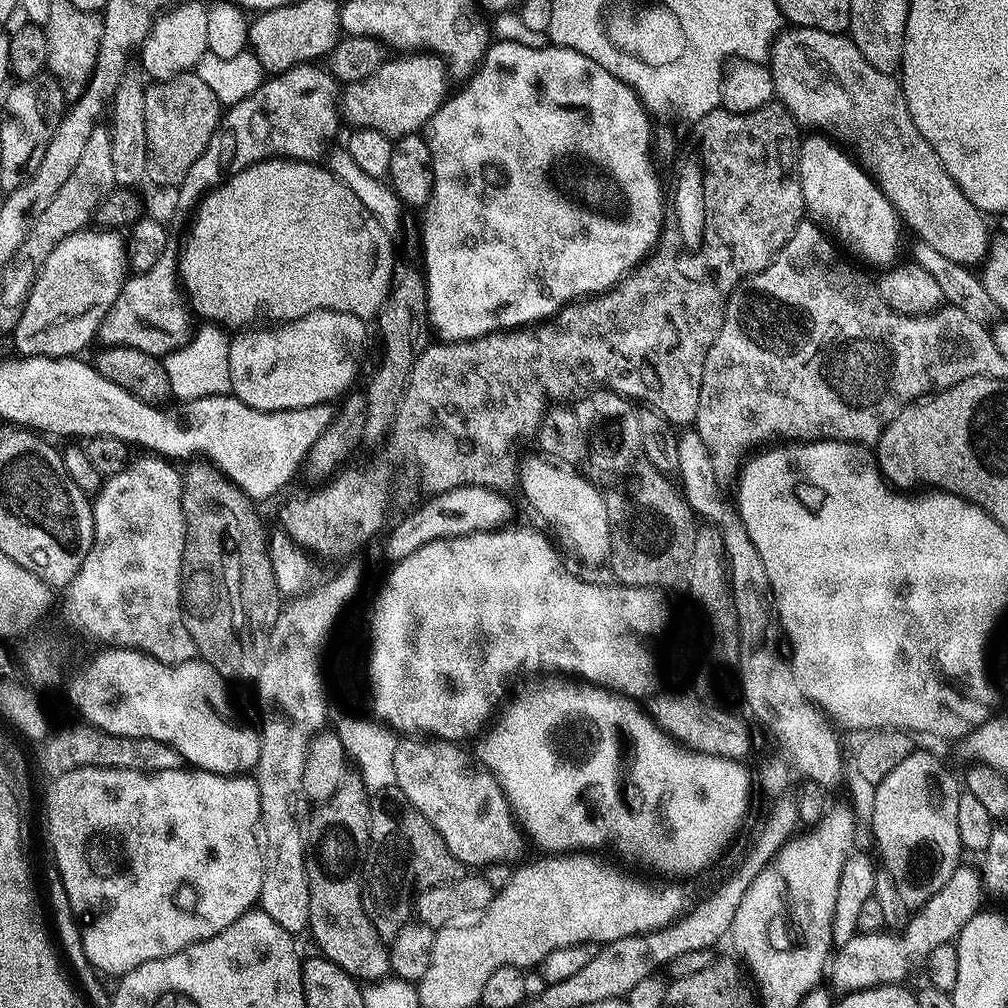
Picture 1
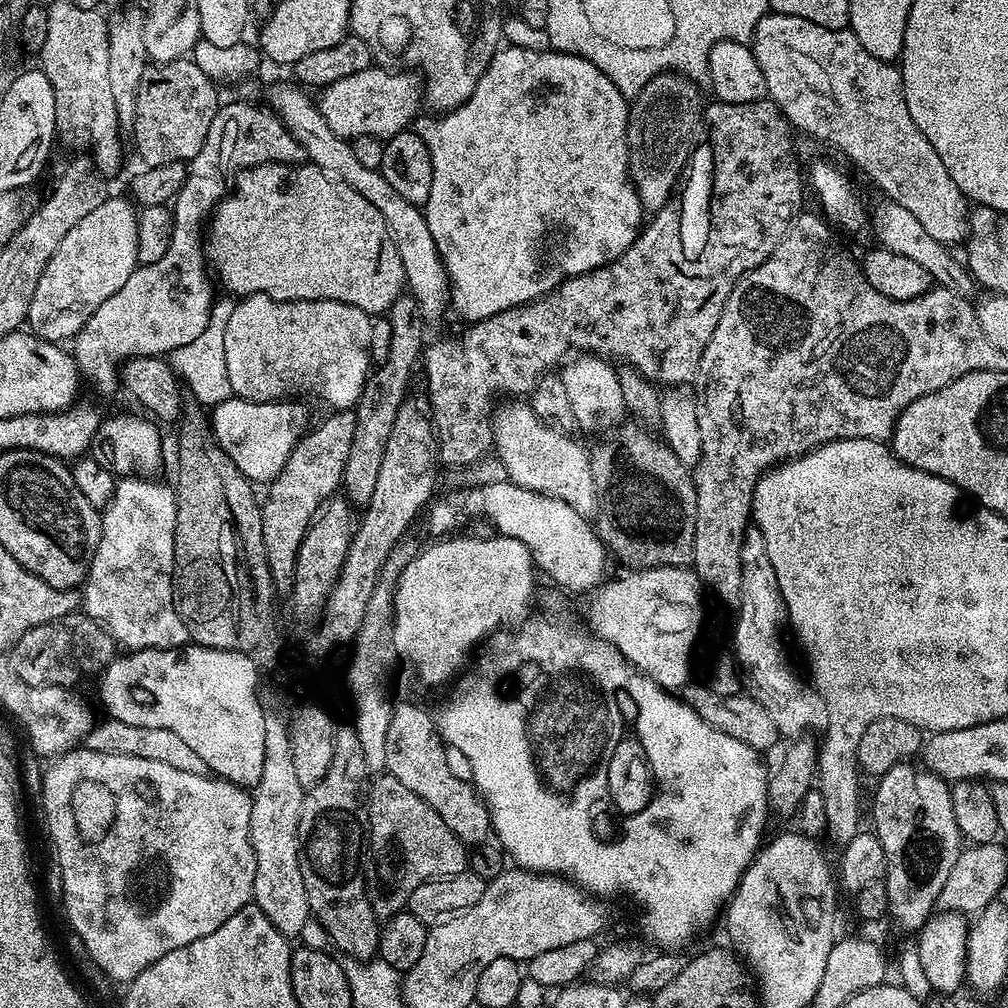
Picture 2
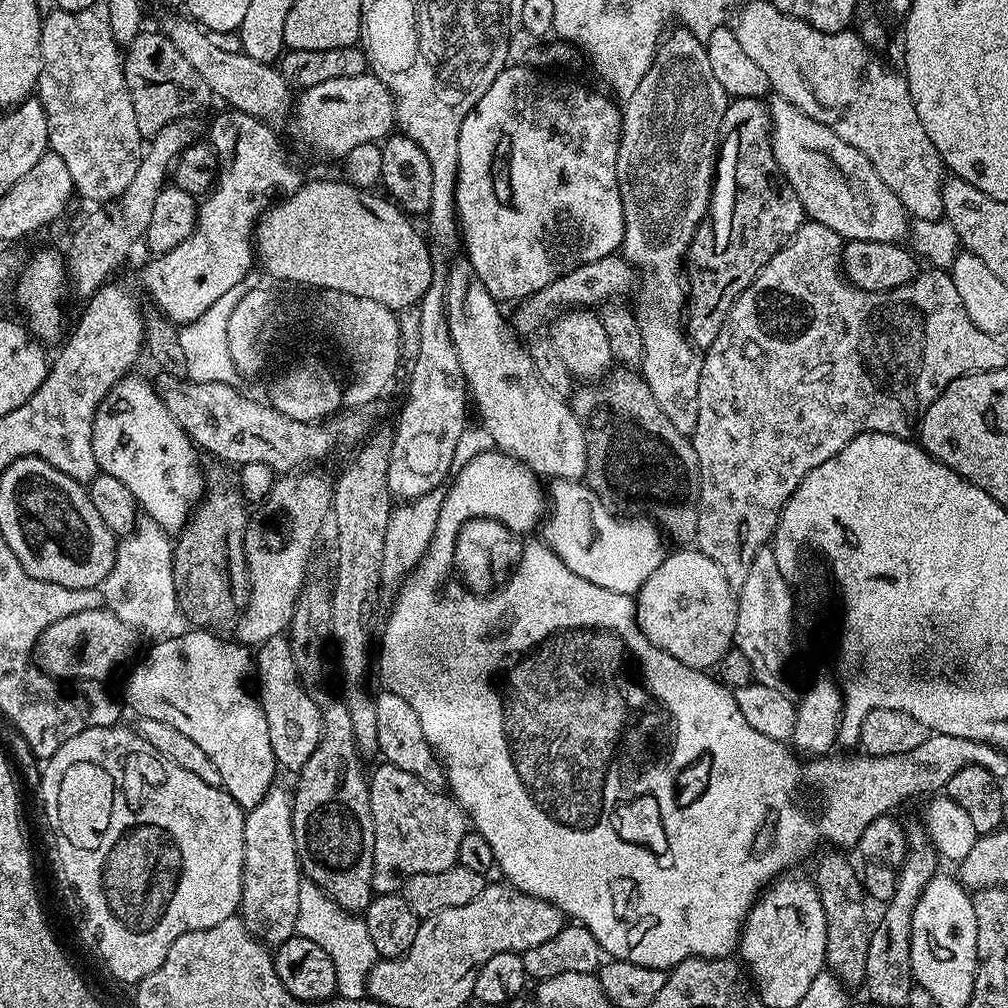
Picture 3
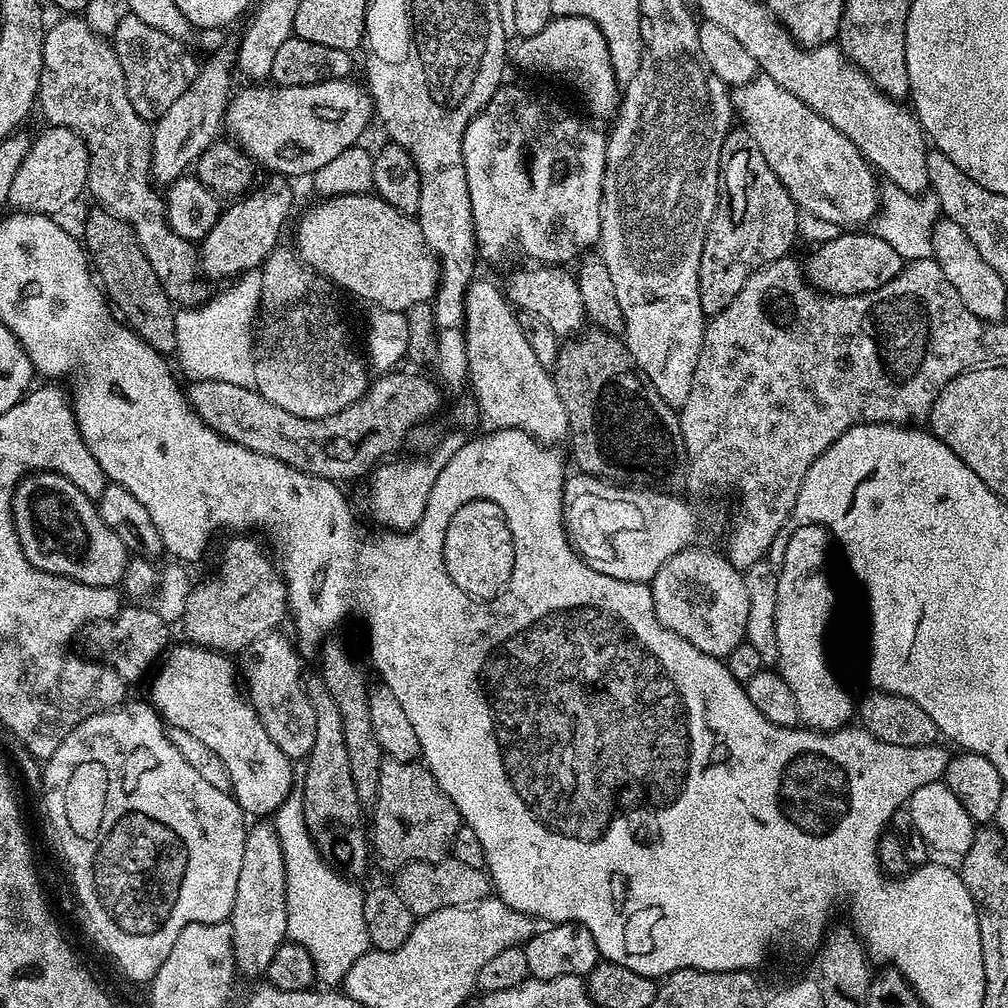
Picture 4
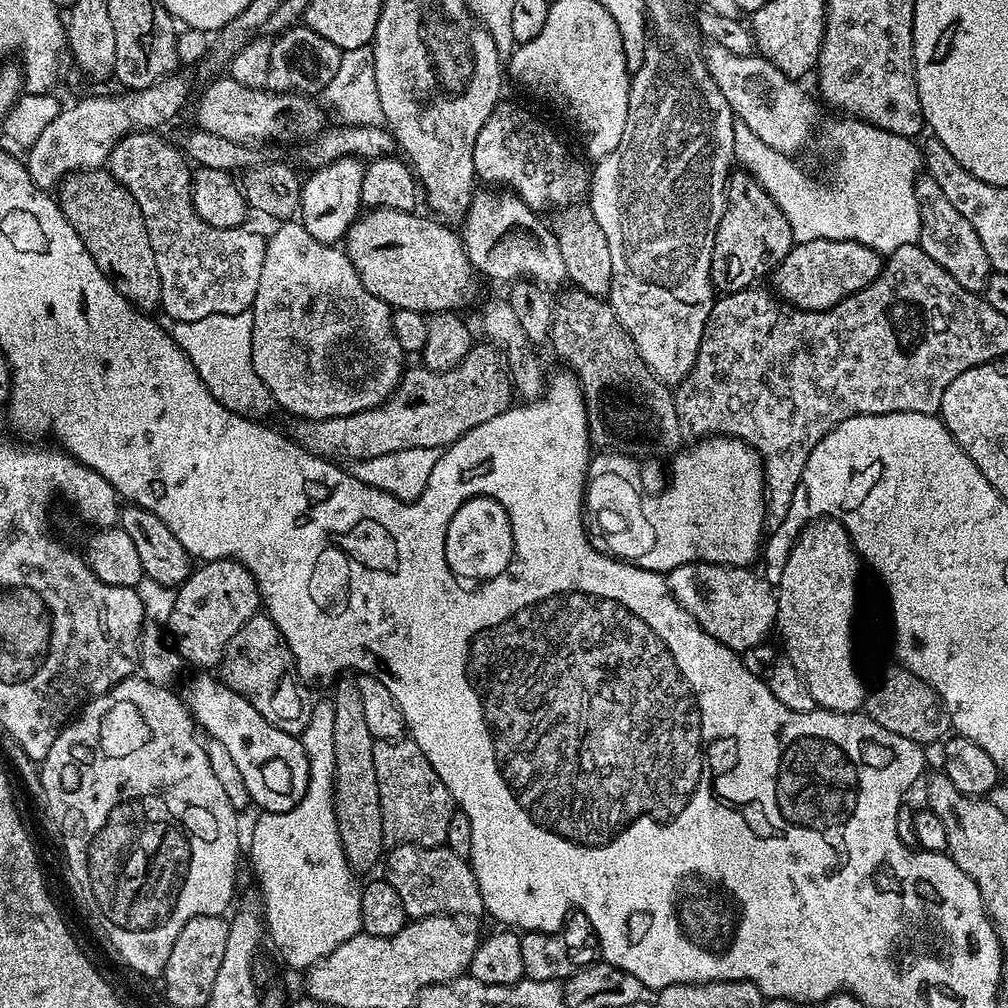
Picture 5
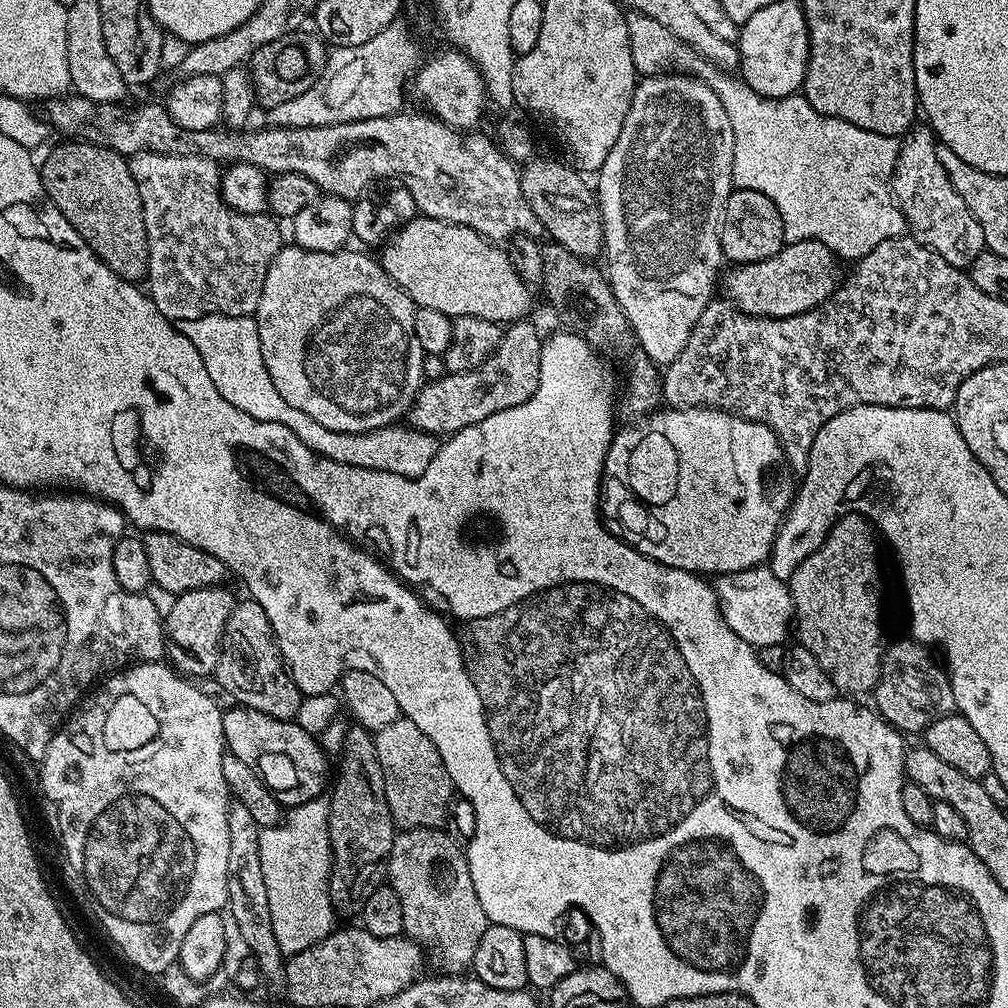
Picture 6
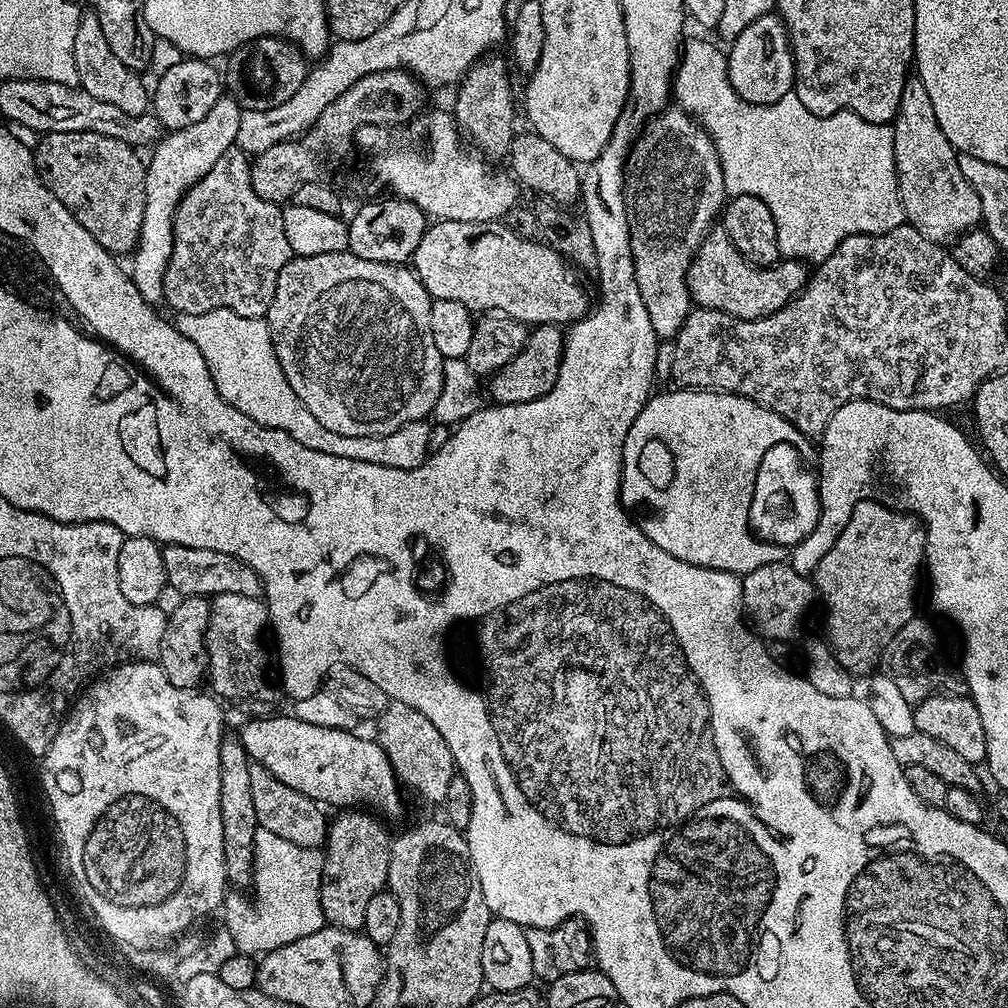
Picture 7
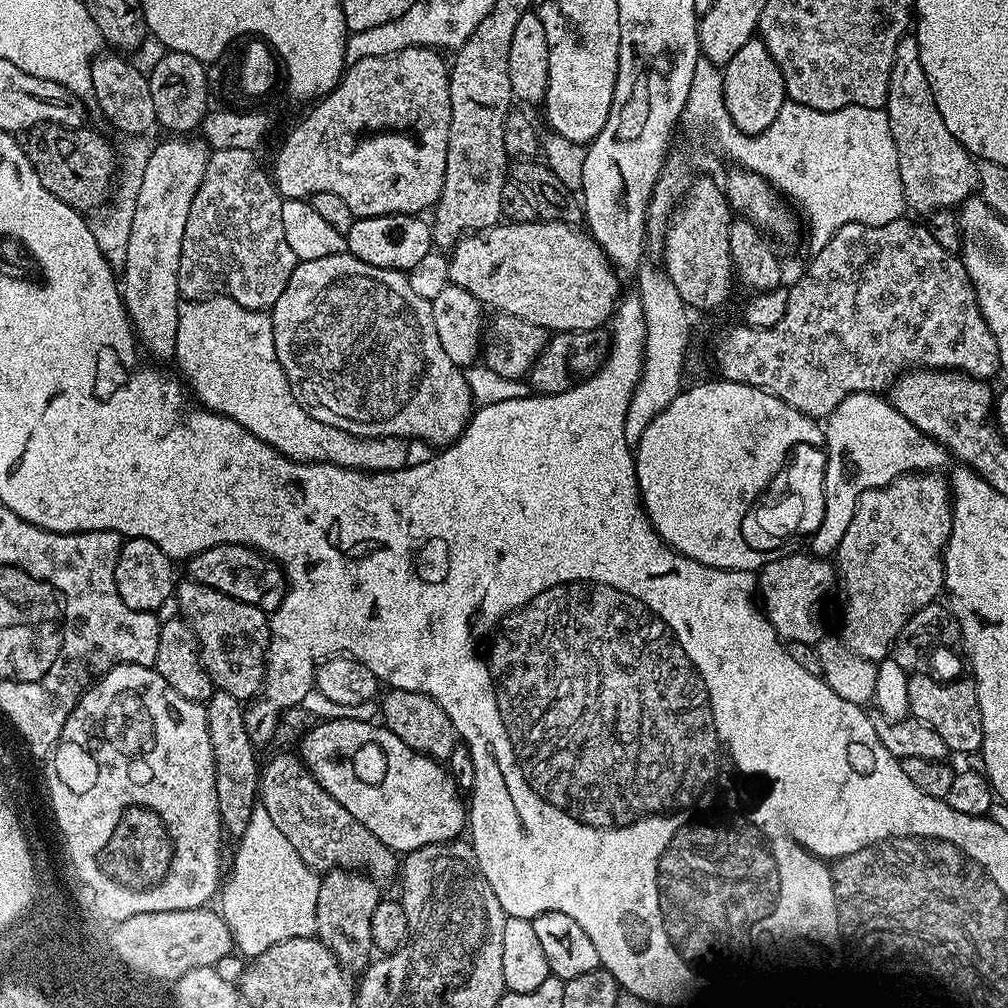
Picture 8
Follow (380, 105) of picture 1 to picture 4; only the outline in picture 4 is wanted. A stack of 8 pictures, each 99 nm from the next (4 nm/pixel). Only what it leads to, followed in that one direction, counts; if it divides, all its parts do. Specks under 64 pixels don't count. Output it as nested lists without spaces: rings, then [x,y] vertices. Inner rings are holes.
[[[355,79],[327,80],[314,86],[252,86],[244,88],[228,101],[228,109],[224,112],[224,124],[232,133],[231,139],[243,148],[257,165],[269,168],[269,173],[279,174],[285,178],[292,176],[311,177],[326,162],[331,162],[342,154],[342,150],[353,147],[356,140],[374,120],[374,103],[372,94],[363,83],[355,84]]]

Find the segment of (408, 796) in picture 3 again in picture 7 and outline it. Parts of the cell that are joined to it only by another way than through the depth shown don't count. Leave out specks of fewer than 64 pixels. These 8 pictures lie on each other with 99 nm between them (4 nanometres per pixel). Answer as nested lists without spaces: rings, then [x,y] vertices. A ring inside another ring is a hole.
[[[395,702],[378,718],[380,736],[378,743],[392,763],[396,771],[396,779],[405,789],[417,792],[428,804],[443,805],[448,799],[450,782],[454,775],[454,765],[450,746],[446,746],[446,738],[438,734],[438,726],[422,714],[422,710],[414,710],[414,706],[406,706]]]

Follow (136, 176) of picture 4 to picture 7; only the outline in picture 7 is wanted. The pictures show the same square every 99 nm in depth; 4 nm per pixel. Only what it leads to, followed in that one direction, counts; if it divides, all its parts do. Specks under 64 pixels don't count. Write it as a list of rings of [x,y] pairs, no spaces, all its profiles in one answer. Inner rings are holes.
[[[234,146],[214,162],[210,174],[206,174],[182,198],[176,208],[172,257],[164,275],[163,303],[169,304],[180,316],[206,314],[210,310],[229,308],[246,318],[267,317],[270,302],[274,302],[274,290],[278,286],[278,274],[294,253],[286,242],[286,226],[281,205],[258,198],[252,185],[252,166],[249,153]]]

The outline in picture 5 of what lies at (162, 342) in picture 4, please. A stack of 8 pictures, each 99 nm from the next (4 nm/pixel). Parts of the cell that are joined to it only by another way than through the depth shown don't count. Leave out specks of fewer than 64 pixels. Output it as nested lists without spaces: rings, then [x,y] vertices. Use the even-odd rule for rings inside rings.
[[[106,168],[69,173],[61,181],[59,192],[58,203],[64,217],[104,276],[139,311],[156,310],[161,298],[158,264],[141,208],[130,192]]]

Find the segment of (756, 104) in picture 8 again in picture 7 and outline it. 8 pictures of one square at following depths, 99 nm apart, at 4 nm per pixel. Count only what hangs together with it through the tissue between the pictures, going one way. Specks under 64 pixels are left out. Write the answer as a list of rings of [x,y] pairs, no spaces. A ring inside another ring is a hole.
[[[775,11],[768,12],[762,18],[754,18],[754,22],[750,22],[750,26],[746,26],[746,30],[731,41],[726,55],[730,86],[734,86],[738,98],[751,104],[773,104],[793,91],[796,63],[788,42],[788,27]]]

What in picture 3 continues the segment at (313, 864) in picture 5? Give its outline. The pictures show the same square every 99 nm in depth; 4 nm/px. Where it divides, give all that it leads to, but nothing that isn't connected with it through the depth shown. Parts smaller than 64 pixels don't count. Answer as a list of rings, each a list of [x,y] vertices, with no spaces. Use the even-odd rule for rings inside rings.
[[[311,882],[301,883],[298,890],[298,918],[296,935],[318,942],[336,967],[336,991],[345,1000],[365,999],[368,975],[377,962],[374,942],[370,942],[370,930],[359,915],[345,912],[338,902],[334,902],[318,885]]]

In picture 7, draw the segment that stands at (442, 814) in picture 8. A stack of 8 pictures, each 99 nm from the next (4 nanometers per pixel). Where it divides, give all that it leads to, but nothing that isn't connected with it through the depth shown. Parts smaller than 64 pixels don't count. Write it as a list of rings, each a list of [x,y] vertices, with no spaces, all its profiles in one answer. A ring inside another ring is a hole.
[[[268,716],[265,720],[252,720],[238,732],[240,741],[248,751],[249,760],[261,766],[278,782],[286,782],[290,790],[306,794],[306,798],[315,800],[321,806],[344,804],[340,806],[363,806],[375,810],[381,817],[396,816],[400,812],[401,785],[396,779],[390,758],[375,740],[364,736],[355,736],[344,728],[323,728],[320,724],[311,724],[308,720],[299,720],[296,716]]]

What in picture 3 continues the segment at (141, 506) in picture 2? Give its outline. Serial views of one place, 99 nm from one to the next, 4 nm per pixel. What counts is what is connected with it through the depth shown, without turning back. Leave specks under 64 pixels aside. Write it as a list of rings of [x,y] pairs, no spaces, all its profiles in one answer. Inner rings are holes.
[[[147,518],[141,519],[136,529],[117,543],[114,566],[110,566],[102,585],[102,604],[121,619],[125,629],[137,628],[159,637],[169,631],[172,619],[178,616],[172,573],[173,547],[169,533],[158,522]]]

